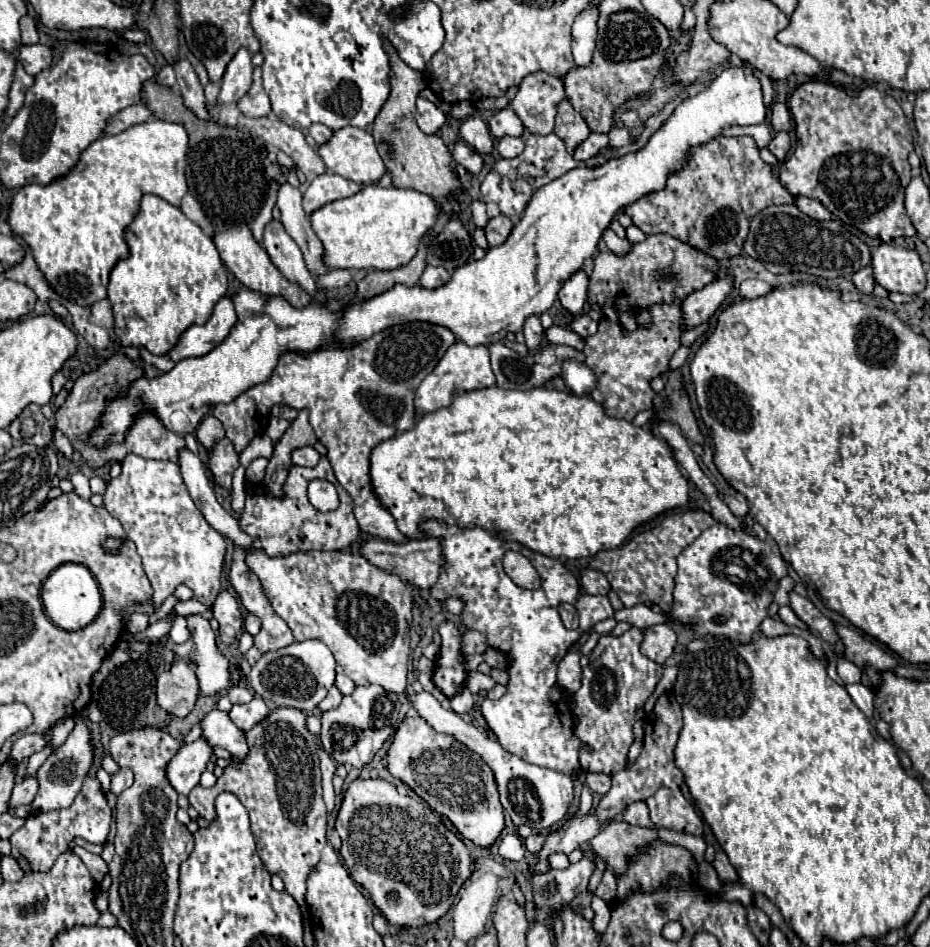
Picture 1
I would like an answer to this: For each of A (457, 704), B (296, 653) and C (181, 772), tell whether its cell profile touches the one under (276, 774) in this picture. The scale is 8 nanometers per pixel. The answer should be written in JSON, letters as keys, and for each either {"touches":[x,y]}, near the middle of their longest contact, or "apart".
{"A":"apart","B":{"touches":[292,707]},"C":{"touches":[192,789]}}

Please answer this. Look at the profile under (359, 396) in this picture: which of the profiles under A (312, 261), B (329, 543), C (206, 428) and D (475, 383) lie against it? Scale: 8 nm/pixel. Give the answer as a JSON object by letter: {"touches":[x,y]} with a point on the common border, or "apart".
{"A":"apart","B":{"touches":[345,490]},"C":{"touches":[220,421]},"D":{"touches":[427,375]}}

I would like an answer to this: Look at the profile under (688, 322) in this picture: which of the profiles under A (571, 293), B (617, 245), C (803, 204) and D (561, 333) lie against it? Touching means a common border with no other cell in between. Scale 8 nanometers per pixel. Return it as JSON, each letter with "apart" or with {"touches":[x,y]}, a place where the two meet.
{"A":"apart","B":"apart","C":"apart","D":"apart"}

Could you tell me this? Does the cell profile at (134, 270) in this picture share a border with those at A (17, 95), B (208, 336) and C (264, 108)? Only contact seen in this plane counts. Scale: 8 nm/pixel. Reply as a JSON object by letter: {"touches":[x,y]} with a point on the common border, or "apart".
{"A":"apart","B":{"touches":[195,323]},"C":"apart"}

